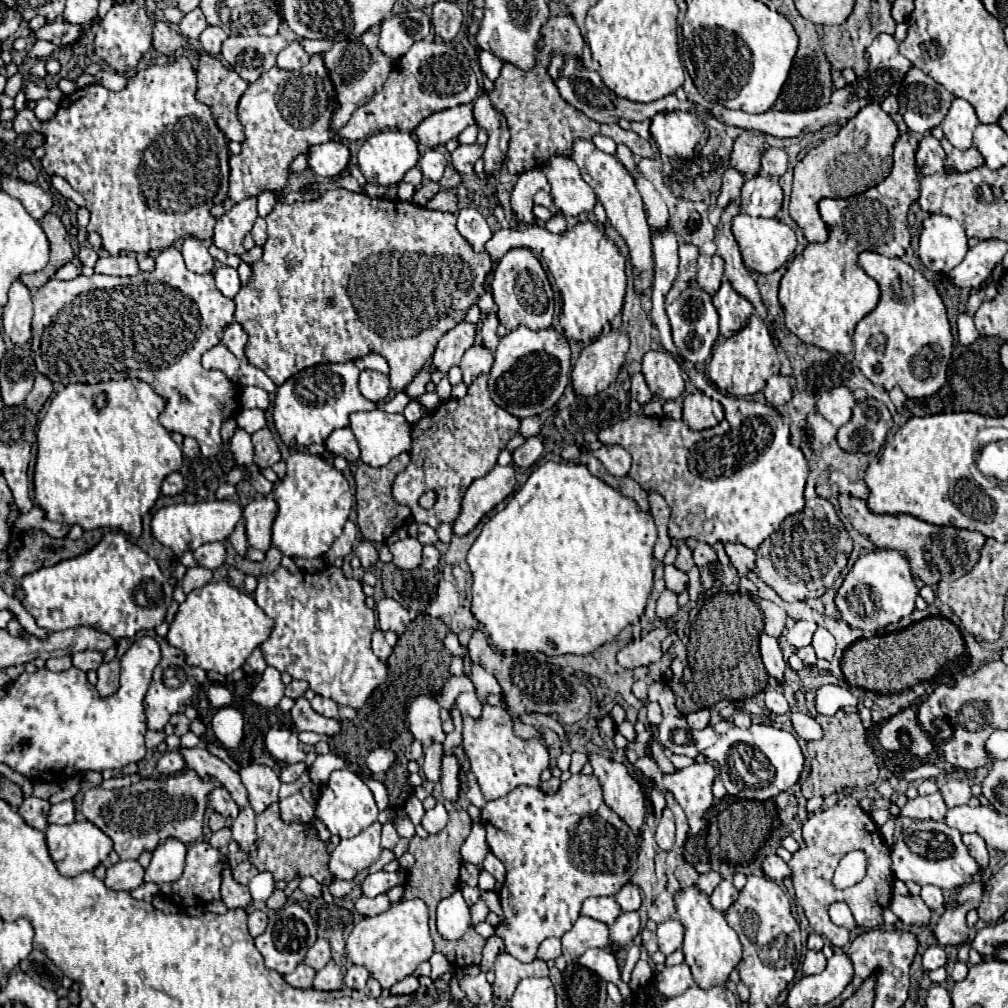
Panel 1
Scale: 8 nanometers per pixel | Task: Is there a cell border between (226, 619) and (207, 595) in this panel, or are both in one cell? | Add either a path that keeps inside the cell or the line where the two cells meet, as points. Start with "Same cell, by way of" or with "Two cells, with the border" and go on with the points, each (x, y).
Same cell, by way of (211, 588), (205, 590)

